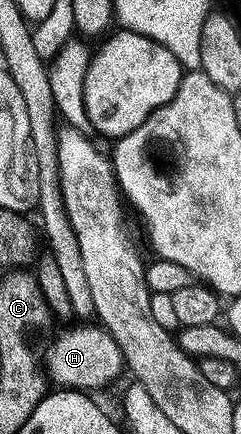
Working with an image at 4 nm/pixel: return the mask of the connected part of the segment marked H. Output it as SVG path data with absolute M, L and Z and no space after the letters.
M83 322L61 331L57 338L50 344L46 354L43 354L43 366L48 379L59 388L78 389L84 392L95 392L97 388L109 385L119 374L124 371L125 363L120 346L113 340L110 333L97 324Z

